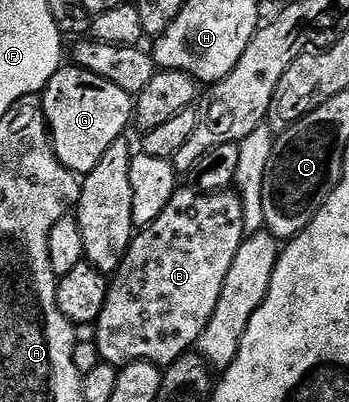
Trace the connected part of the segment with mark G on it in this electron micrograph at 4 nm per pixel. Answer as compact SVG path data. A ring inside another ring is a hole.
M72 64L51 76L41 94L41 103L59 164L78 176L92 172L95 164L103 160L103 152L123 137L135 118L134 95L123 92L123 88L111 84L111 80L103 80L103 76L95 76L95 72L81 70Z

